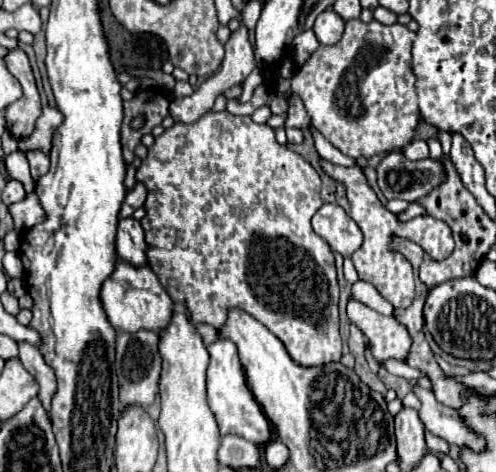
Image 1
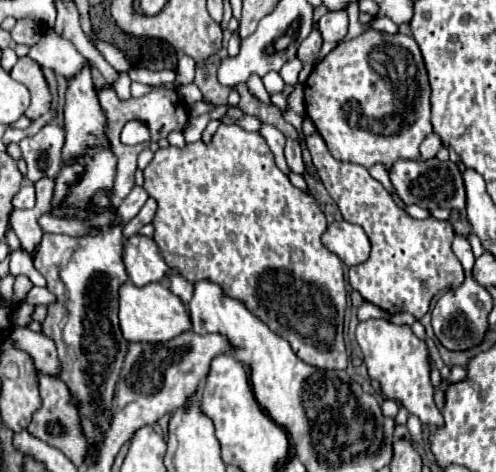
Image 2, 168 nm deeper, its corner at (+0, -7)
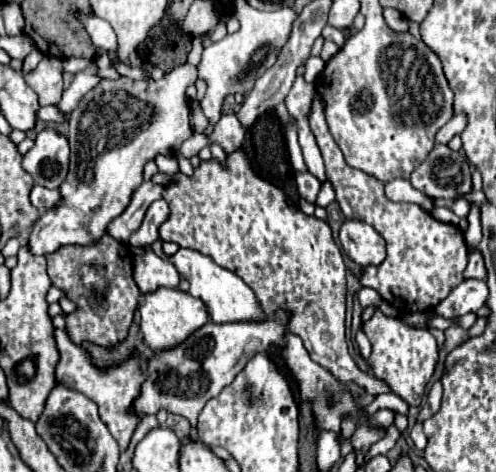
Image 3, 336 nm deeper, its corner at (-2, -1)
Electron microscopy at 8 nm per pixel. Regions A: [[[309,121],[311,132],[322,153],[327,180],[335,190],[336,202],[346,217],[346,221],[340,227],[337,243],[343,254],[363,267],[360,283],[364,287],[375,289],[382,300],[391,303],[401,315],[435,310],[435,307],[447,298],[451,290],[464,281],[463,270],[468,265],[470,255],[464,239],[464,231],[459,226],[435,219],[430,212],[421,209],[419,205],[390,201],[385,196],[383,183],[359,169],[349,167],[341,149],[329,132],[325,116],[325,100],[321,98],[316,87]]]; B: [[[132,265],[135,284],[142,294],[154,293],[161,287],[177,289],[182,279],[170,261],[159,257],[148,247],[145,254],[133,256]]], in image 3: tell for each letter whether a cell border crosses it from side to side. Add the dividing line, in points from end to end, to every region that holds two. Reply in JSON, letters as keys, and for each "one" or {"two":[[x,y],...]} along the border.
{"A":{"two":[[346,220],[358,219],[370,224],[386,243],[386,256],[382,263],[363,268]]},"B":"one"}

